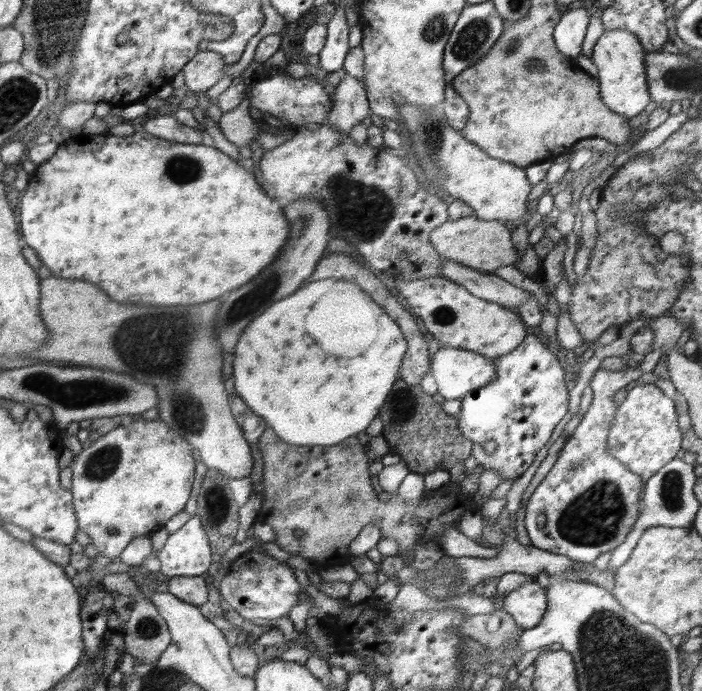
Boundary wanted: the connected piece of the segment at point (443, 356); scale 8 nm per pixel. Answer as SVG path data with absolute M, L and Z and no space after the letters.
M442 345L430 362L438 394L446 401L462 399L496 378L495 359L471 350Z

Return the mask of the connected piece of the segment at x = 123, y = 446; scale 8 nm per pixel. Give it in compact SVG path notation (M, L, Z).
M162 420L127 421L95 440L75 458L72 467L72 504L79 529L88 534L100 555L120 556L130 540L138 536L150 536L165 527L166 523L184 511L190 500L196 462L192 446L182 440L177 432L170 430Z

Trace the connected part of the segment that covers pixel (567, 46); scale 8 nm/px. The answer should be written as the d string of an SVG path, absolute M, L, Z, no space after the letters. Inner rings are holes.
M585 7L562 9L561 19L553 32L553 40L558 51L574 60L581 52L590 15Z

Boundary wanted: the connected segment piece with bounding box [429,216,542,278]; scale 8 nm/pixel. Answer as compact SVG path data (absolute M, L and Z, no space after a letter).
M476 216L448 220L442 226L434 228L429 239L441 257L454 260L454 262L458 262L462 266L474 268L478 272L492 274L498 268L509 264L516 266L523 274L532 278L535 278L541 271L542 258L534 252L532 246L525 251L524 255L518 256L512 243L511 232L506 227L505 222L502 221L487 221Z

